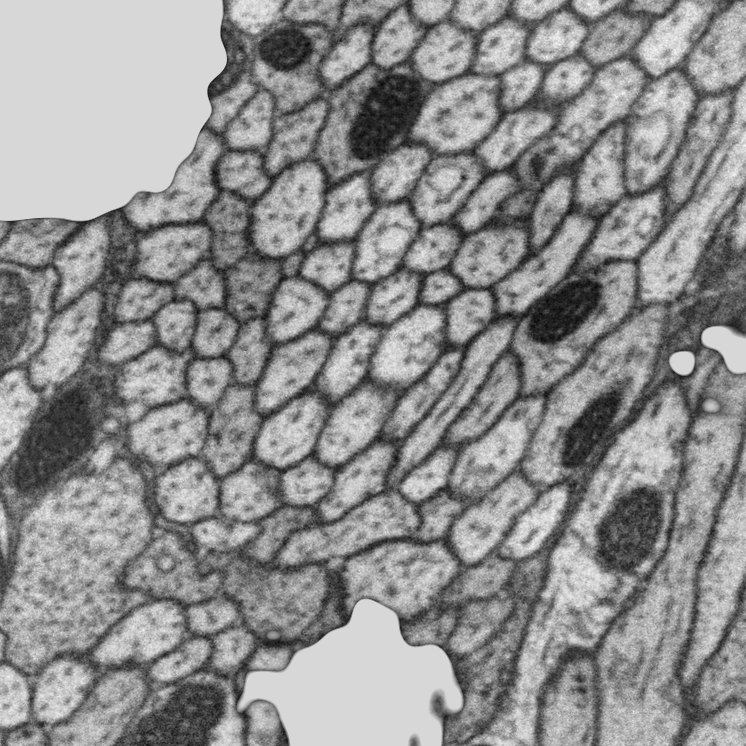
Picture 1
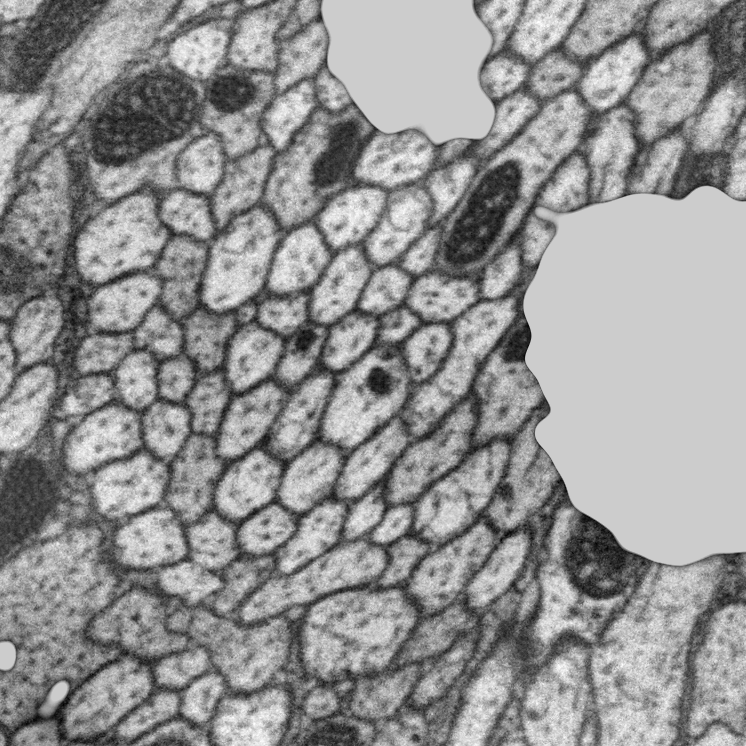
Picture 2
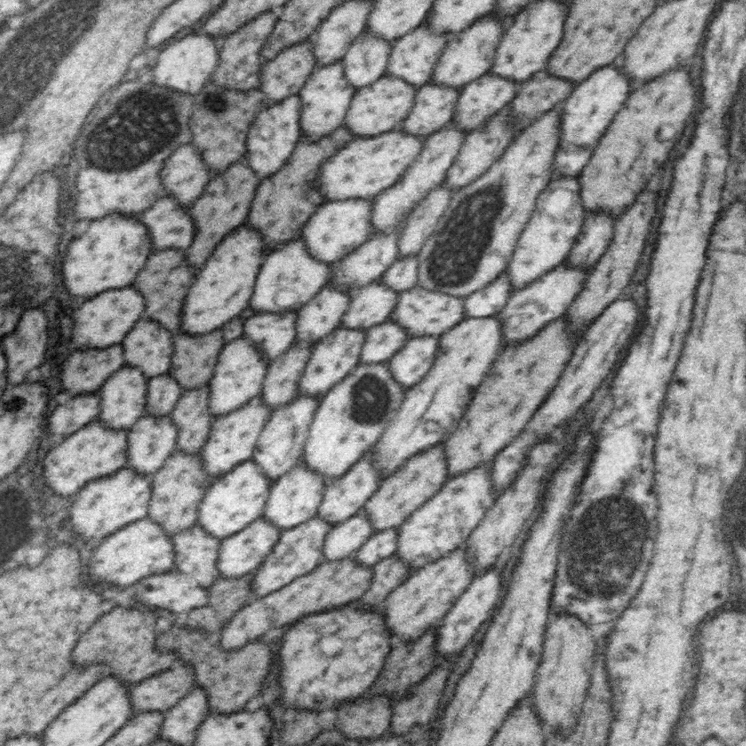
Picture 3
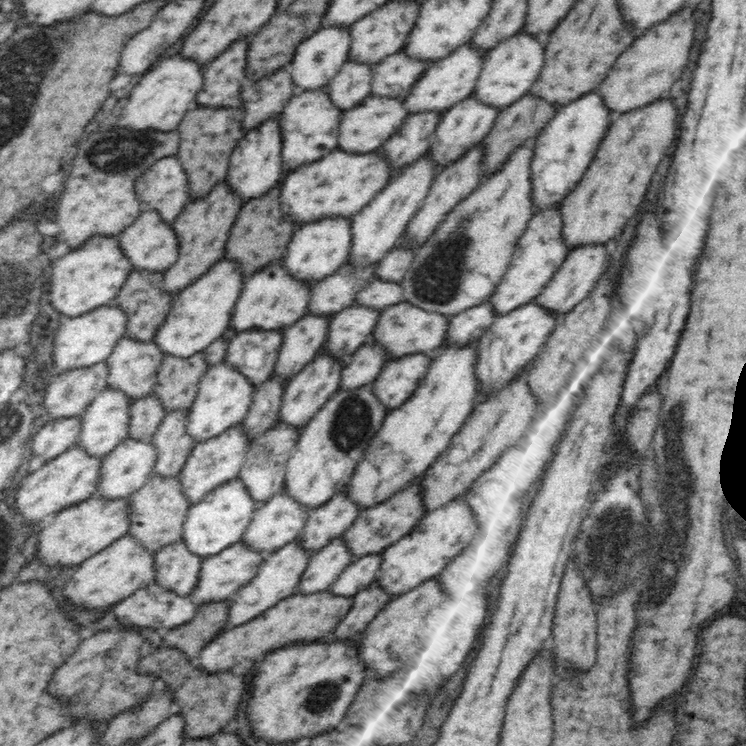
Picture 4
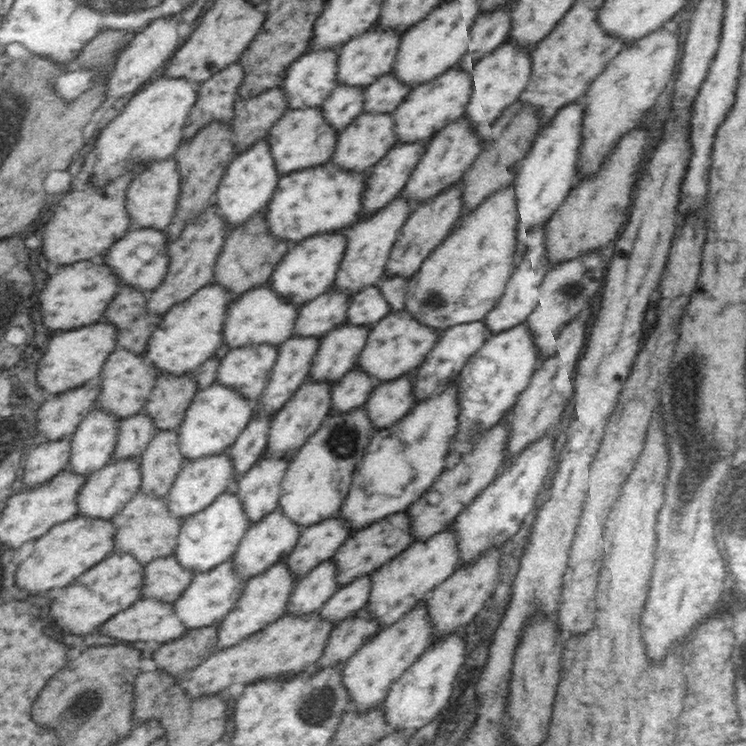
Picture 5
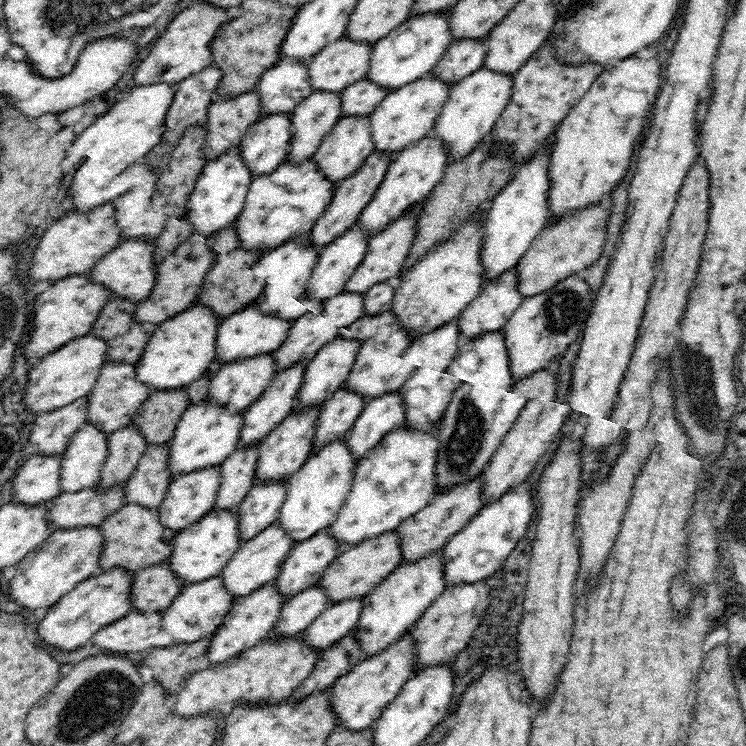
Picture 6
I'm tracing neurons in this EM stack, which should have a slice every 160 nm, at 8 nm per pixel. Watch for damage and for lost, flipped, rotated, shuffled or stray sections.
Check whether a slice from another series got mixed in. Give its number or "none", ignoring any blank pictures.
none

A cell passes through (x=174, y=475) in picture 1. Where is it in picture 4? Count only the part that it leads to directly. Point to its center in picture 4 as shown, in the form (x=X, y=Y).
(x=124, y=568)

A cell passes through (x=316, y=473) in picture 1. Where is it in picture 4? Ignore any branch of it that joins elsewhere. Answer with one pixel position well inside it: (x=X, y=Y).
(x=221, y=576)

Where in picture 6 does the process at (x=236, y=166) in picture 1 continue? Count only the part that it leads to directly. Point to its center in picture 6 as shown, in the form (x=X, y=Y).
(x=129, y=272)

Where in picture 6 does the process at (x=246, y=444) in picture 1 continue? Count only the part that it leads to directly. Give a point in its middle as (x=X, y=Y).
(x=133, y=538)

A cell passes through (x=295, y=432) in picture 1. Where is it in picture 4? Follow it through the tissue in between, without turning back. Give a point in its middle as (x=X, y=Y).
(x=219, y=522)

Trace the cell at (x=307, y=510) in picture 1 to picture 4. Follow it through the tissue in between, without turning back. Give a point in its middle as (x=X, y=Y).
(x=211, y=621)

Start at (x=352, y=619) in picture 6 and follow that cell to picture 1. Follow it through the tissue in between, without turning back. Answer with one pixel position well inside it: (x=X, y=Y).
(x=432, y=477)

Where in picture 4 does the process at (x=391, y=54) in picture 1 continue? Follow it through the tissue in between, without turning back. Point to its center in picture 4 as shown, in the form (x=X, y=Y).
(x=310, y=124)

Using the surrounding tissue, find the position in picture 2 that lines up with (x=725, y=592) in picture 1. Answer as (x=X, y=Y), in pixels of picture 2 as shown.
(x=708, y=603)

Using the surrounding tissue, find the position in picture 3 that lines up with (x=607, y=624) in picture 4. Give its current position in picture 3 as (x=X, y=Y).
(x=604, y=629)

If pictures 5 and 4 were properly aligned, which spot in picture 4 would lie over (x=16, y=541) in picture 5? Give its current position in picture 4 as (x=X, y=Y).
(x=11, y=539)

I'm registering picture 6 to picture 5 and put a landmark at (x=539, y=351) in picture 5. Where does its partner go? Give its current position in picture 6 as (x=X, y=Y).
(x=528, y=339)

